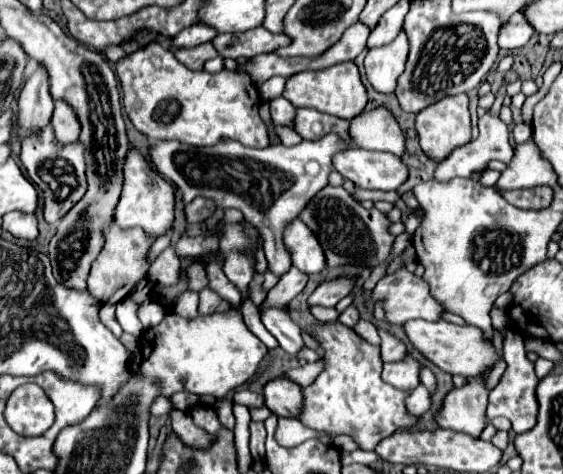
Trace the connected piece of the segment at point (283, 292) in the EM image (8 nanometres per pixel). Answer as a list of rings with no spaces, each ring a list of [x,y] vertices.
[[[292,266],[292,268],[278,280],[278,284],[268,292],[266,302],[258,308],[258,312],[262,312],[264,306],[268,306],[268,308],[286,306],[296,294],[300,294],[300,292],[304,290],[306,280],[308,280],[308,276],[306,276],[306,274],[300,274],[300,270]]]

